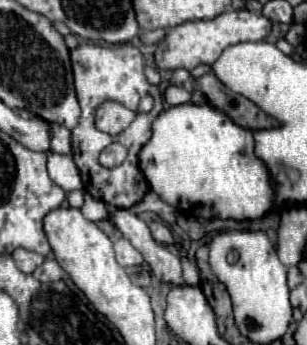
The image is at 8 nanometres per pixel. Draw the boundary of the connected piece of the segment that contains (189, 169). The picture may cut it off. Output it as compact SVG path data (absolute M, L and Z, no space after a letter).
M180 104L164 110L152 124L152 138L140 150L140 170L144 172L150 188L176 210L184 206L194 208L198 216L212 218L260 218L274 208L274 190L266 166L254 156L252 132L236 126L226 114L218 112L210 104L194 106Z

